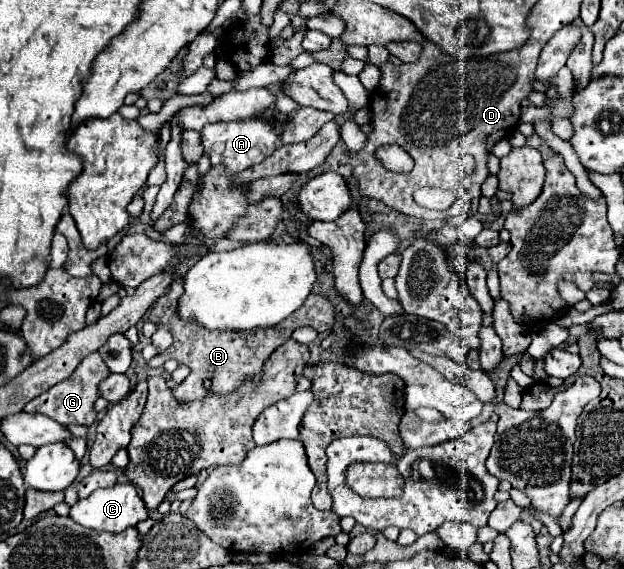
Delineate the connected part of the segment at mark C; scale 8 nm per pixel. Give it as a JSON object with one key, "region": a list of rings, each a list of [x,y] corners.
{"region":[[[125,482],[125,484],[115,484],[115,486],[111,486],[111,488],[95,490],[89,498],[83,498],[83,500],[77,502],[77,504],[71,508],[71,514],[69,514],[69,516],[71,516],[77,524],[81,524],[81,526],[85,526],[85,528],[117,534],[117,532],[123,532],[125,528],[137,526],[141,520],[149,518],[149,512],[147,512],[147,508],[143,506],[143,500],[141,500],[141,496],[137,494],[135,486],[133,486],[131,482]]]}

